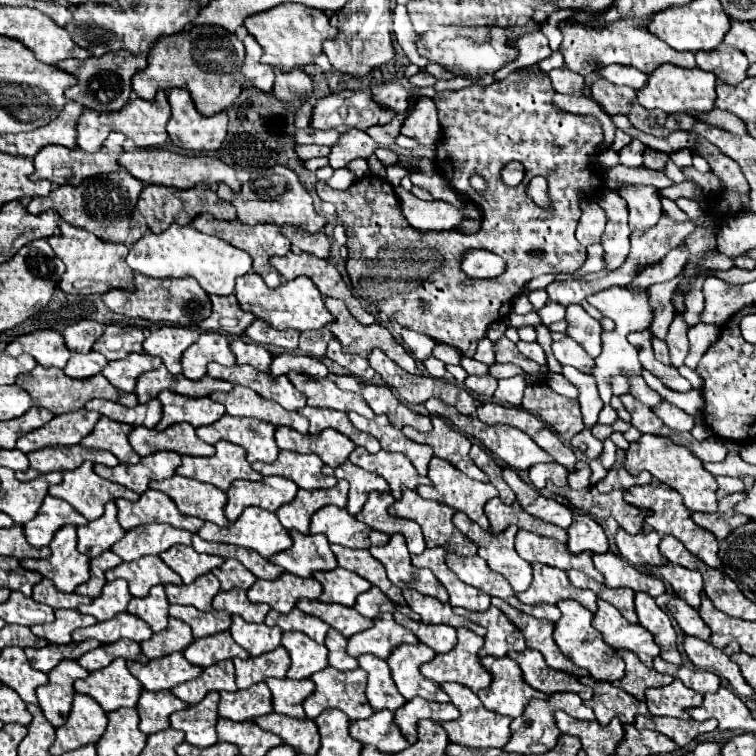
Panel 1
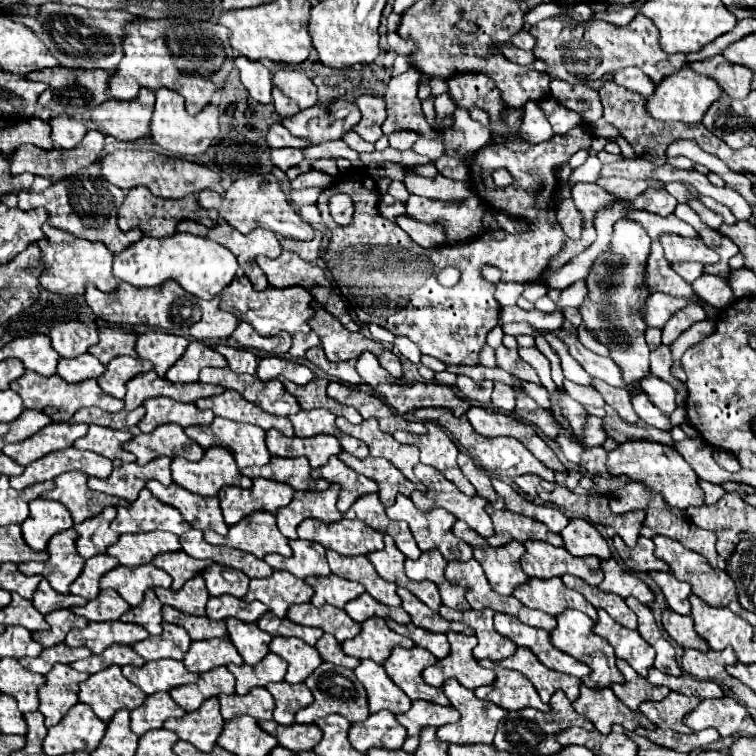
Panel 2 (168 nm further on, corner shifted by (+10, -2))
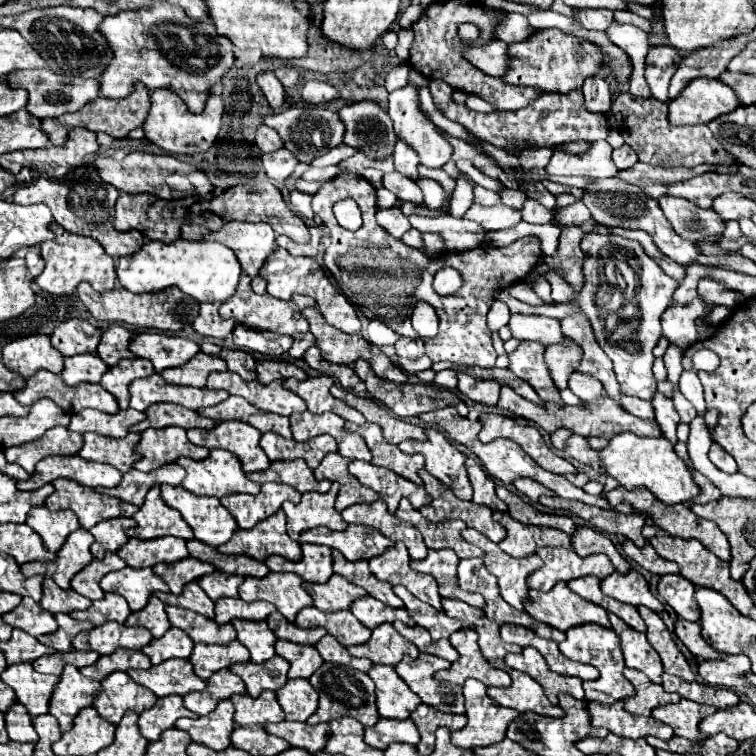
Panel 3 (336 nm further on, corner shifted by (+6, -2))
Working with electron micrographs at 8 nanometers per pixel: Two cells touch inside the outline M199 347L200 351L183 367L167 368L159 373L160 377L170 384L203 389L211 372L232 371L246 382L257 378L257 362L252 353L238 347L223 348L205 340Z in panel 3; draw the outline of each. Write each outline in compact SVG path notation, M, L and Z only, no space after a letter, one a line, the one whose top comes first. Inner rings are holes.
M202 340L199 347L204 354L220 357L227 365L227 371L235 372L236 375L241 376L246 382L257 378L257 362L252 357L252 353L248 353L238 347L223 348L205 340Z
M198 351L183 367L167 368L159 375L170 384L205 389L208 375L216 371L227 371L224 360Z

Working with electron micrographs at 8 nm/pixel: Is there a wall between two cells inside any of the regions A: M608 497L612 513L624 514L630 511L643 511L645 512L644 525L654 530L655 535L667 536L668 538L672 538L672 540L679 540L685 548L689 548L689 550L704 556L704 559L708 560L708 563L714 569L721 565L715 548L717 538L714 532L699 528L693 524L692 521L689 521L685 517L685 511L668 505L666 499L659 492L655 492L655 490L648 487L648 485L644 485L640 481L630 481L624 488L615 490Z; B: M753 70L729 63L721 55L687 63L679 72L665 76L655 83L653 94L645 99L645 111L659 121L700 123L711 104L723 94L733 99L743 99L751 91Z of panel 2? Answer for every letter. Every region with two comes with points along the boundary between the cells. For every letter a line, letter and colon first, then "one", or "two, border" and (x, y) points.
A: one
B: two, border (686, 65), (698, 73), (711, 77), (724, 93)

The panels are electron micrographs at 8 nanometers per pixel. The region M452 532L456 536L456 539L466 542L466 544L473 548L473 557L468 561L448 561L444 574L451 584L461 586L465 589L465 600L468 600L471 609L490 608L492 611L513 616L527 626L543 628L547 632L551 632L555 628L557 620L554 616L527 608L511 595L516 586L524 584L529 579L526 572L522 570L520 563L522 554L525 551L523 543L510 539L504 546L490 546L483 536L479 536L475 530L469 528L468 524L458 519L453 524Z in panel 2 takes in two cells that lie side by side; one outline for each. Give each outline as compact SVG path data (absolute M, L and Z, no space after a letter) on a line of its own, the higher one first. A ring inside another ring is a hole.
M458 519L453 524L452 532L456 539L473 548L473 558L480 562L486 578L499 594L509 596L516 586L529 579L520 563L525 551L523 543L510 539L504 546L490 546L483 536Z
M473 557L468 561L448 561L444 574L445 578L447 578L451 584L461 586L465 589L465 600L468 600L471 609L480 610L490 608L492 611L513 616L527 626L533 626L533 628L543 628L544 630L547 630L547 632L551 632L551 630L557 625L557 620L554 616L545 614L545 612L542 611L527 608L512 595L505 596L499 594L499 592L496 592L496 590L492 588L490 581L488 581L488 578L486 578L484 568L482 568L480 562Z

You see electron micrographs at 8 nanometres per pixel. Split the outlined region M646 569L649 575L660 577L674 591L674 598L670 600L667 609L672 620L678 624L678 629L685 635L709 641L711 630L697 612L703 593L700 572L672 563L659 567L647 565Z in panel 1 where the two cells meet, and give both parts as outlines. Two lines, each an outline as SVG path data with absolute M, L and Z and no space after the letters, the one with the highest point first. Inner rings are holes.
M666 563L665 566L646 567L649 575L660 577L674 591L674 595L682 598L694 609L701 605L701 593L703 593L703 578L698 570L690 570L677 566L677 564Z
M674 595L667 607L670 617L678 624L678 629L688 636L694 636L699 640L709 641L711 630L708 625L702 621L697 609Z

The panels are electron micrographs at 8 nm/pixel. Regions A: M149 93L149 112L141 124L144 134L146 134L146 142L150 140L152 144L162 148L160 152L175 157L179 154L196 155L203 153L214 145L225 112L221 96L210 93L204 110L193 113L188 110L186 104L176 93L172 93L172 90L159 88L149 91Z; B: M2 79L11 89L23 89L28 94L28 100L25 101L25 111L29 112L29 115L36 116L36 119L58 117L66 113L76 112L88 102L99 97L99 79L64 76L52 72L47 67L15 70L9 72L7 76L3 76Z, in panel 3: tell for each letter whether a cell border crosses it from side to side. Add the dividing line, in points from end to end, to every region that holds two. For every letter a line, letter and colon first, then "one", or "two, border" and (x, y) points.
A: one
B: one

